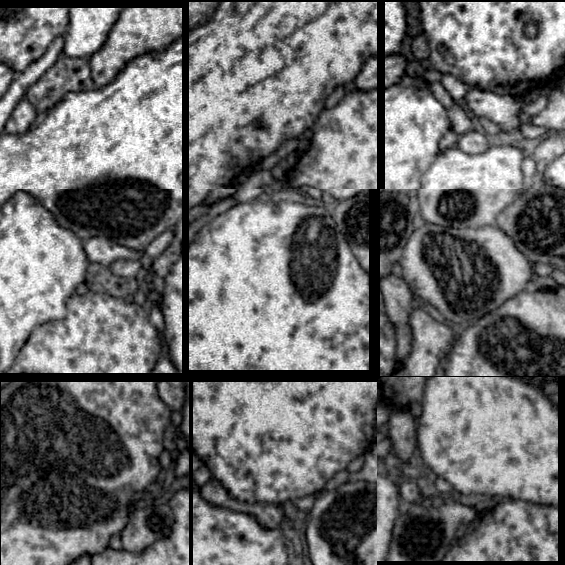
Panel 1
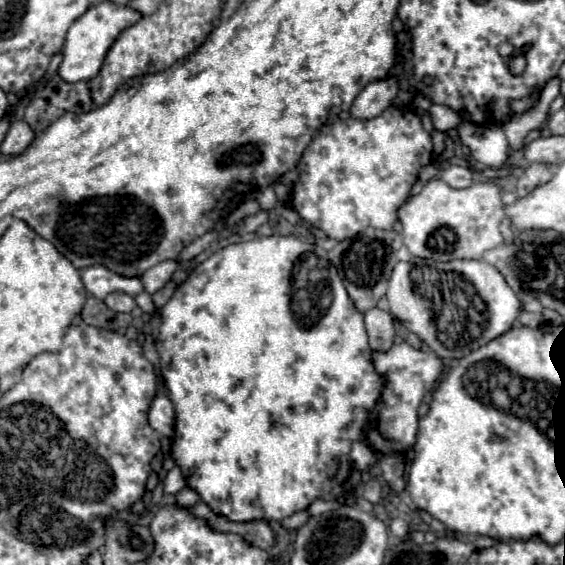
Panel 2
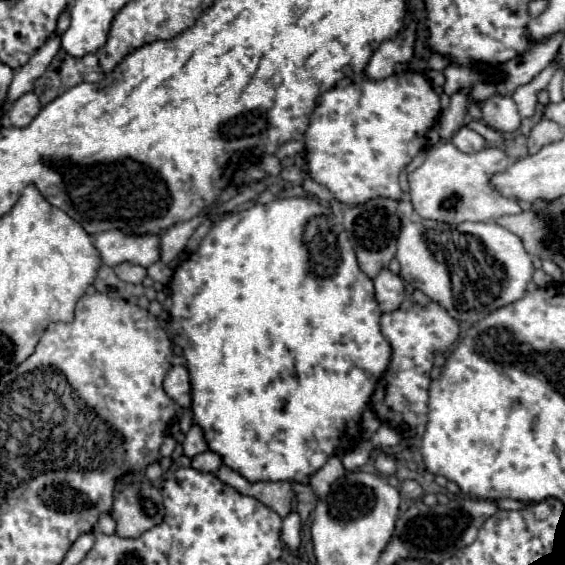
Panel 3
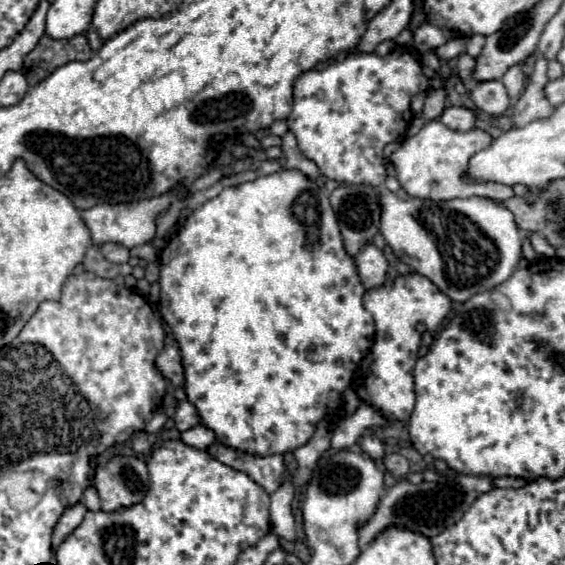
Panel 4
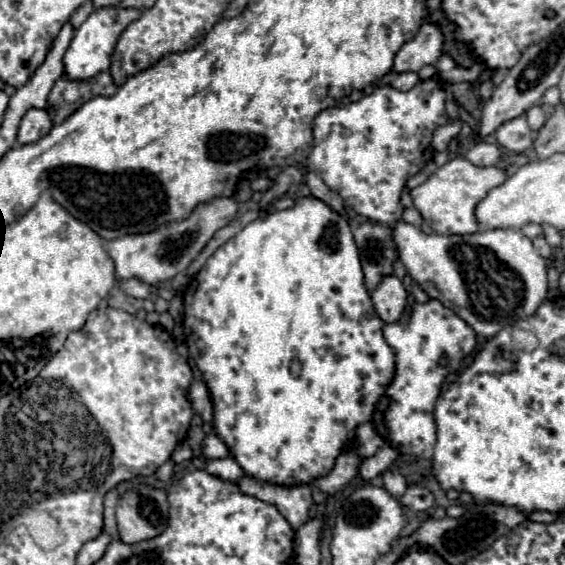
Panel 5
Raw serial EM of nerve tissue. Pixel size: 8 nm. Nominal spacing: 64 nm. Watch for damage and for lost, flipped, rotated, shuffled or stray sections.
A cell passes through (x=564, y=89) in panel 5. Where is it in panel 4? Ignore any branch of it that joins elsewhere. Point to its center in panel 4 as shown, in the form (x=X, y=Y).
(x=553, y=39)

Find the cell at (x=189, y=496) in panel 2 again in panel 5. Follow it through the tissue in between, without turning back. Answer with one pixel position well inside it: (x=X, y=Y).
(x=228, y=471)

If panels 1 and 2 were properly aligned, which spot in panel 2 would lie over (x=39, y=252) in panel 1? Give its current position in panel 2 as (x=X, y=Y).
(x=34, y=285)

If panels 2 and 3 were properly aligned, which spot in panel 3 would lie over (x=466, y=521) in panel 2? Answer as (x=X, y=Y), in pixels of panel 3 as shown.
(x=481, y=485)

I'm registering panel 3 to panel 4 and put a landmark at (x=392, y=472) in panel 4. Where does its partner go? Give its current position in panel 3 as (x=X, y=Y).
(x=404, y=493)

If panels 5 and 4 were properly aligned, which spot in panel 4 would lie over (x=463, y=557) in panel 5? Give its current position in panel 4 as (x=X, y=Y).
(x=439, y=521)

